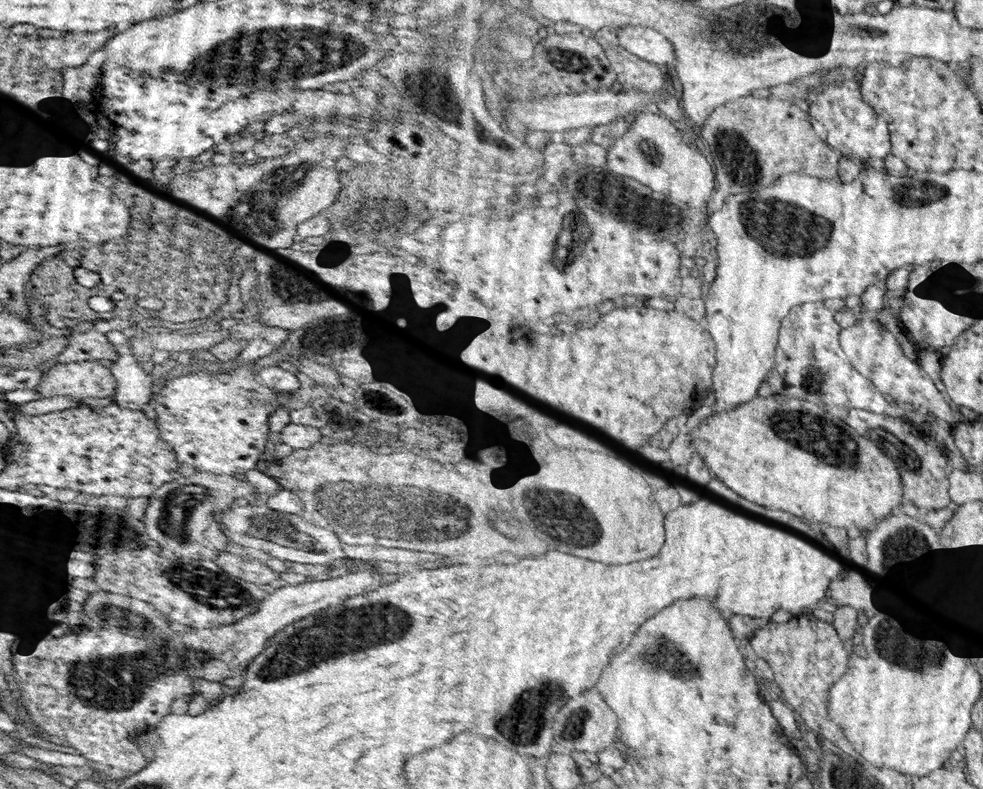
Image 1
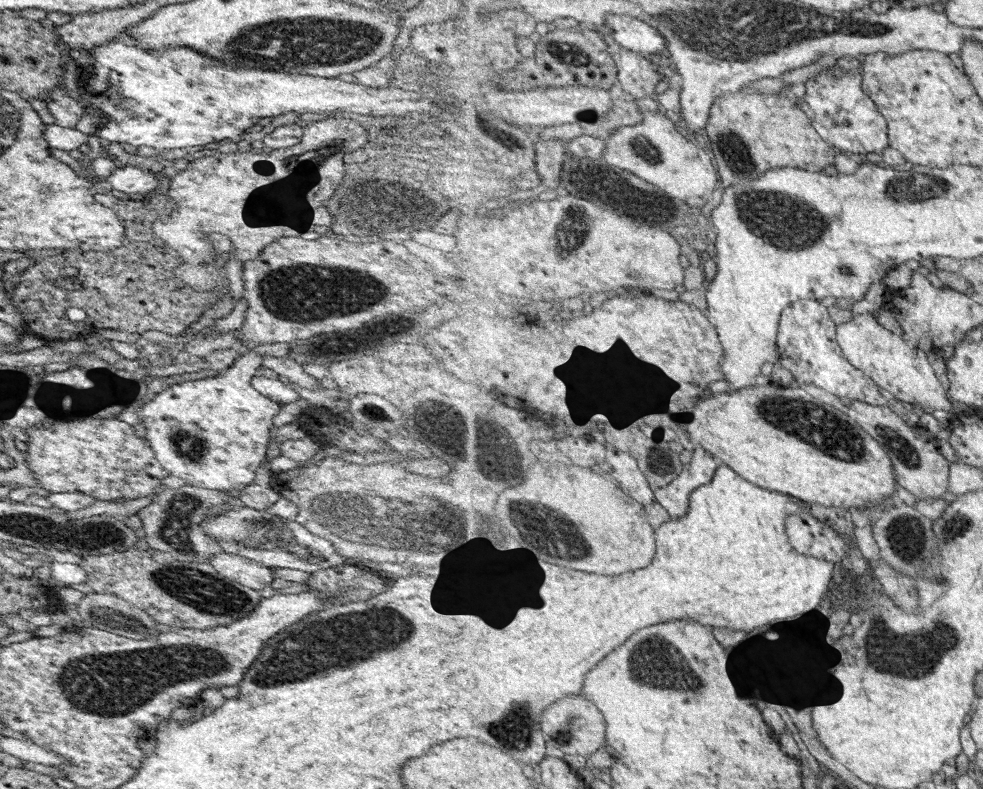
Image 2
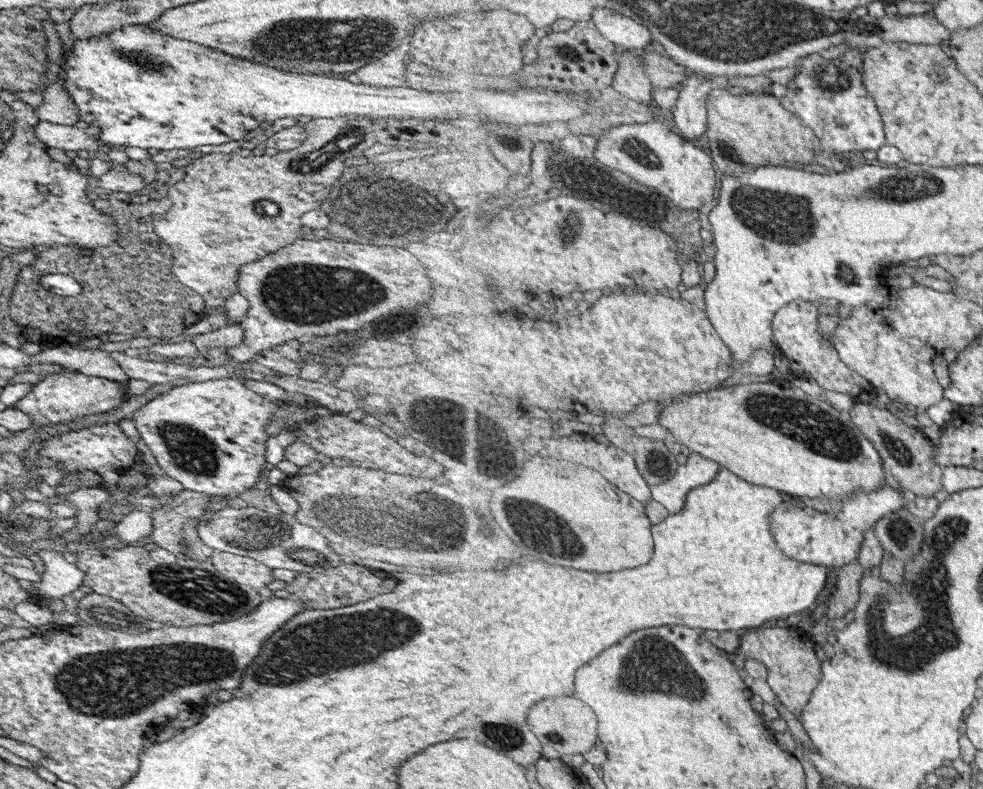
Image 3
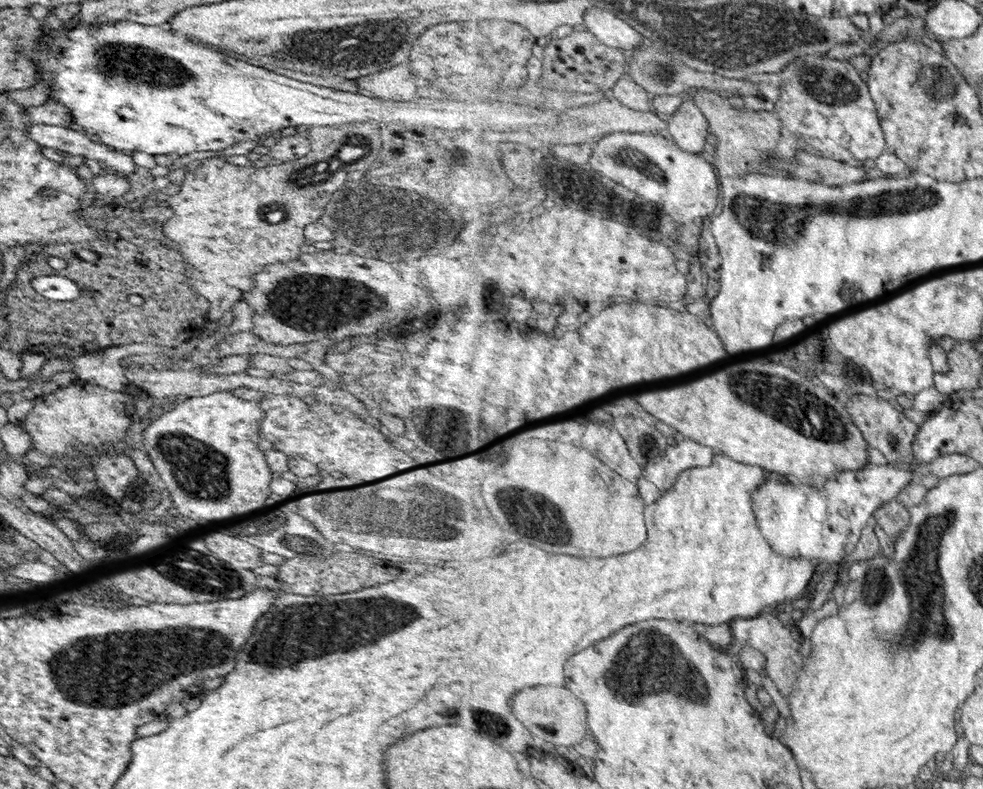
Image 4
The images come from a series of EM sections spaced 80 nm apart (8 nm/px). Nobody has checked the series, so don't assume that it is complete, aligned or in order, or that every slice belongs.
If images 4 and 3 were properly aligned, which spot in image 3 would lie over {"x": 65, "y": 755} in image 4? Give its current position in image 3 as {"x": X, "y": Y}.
{"x": 68, "y": 763}

